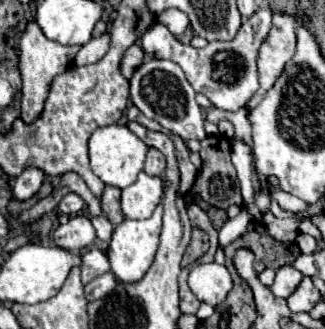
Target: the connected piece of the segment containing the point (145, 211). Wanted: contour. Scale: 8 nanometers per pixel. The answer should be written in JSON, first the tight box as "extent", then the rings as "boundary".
{"extent":[122,174,162,218],"boundary":[[[140,174],[134,184],[122,190],[122,212],[126,218],[150,218],[162,198],[162,180]]]}

